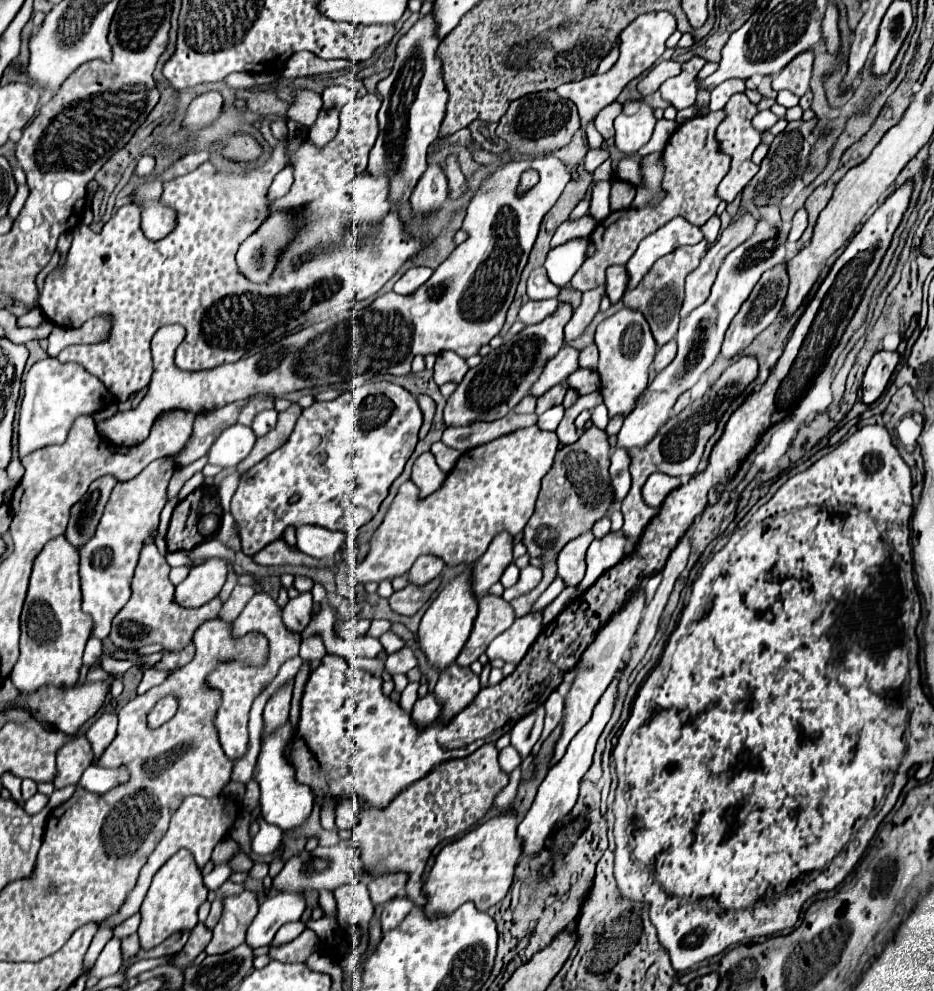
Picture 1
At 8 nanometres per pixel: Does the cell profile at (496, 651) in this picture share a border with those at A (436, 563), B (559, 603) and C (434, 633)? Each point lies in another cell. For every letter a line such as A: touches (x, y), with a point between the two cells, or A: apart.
A: apart
B: touches (542, 618)
C: apart

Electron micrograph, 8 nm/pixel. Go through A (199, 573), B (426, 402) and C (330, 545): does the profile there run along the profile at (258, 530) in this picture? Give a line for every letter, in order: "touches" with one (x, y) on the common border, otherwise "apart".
A: apart
B: touches (422, 416)
C: touches (315, 524)

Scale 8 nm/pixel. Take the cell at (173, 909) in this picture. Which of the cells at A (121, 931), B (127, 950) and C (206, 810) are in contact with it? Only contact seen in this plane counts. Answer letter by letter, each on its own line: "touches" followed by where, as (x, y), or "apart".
A: touches (140, 921)
B: touches (138, 941)
C: touches (165, 863)

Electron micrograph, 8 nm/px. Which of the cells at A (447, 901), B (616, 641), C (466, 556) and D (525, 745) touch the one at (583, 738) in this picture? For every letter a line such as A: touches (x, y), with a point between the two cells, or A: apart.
A: touches (519, 839)
B: touches (591, 714)
C: apart
D: apart

